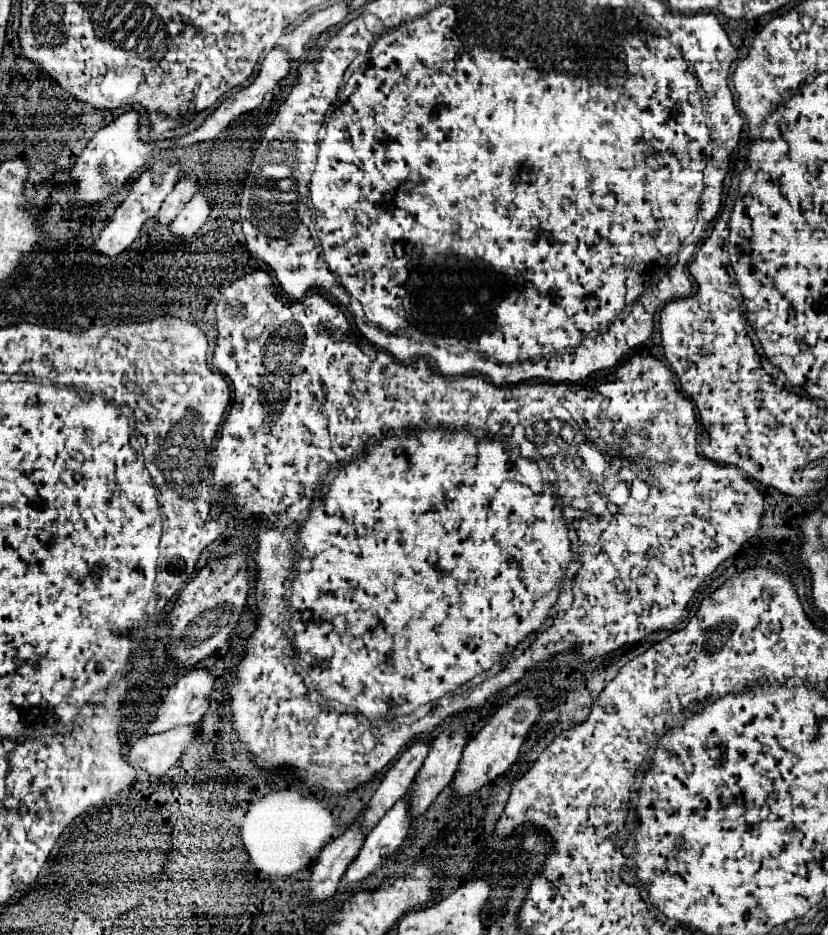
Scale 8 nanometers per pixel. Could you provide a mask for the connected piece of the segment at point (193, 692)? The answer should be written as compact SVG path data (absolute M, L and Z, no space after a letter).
M205 668L189 670L163 698L161 708L153 722L145 728L145 736L167 732L175 726L197 724L209 708L209 694L213 690L215 676Z

